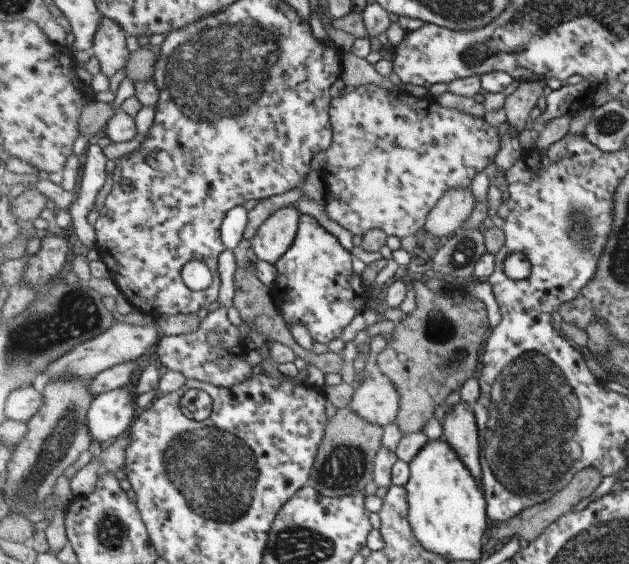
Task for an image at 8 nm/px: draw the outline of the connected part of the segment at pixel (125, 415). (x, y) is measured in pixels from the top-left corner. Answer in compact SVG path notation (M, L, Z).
M126 387L97 395L87 418L91 437L100 443L126 434L135 418L136 397Z

